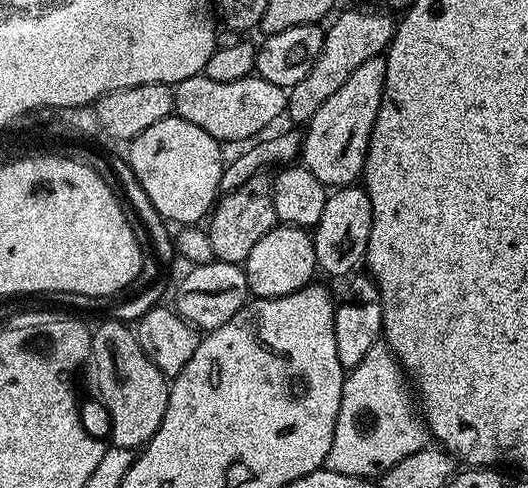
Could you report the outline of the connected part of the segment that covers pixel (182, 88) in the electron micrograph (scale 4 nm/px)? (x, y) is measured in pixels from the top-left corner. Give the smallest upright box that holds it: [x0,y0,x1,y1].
[173,75,287,143]

